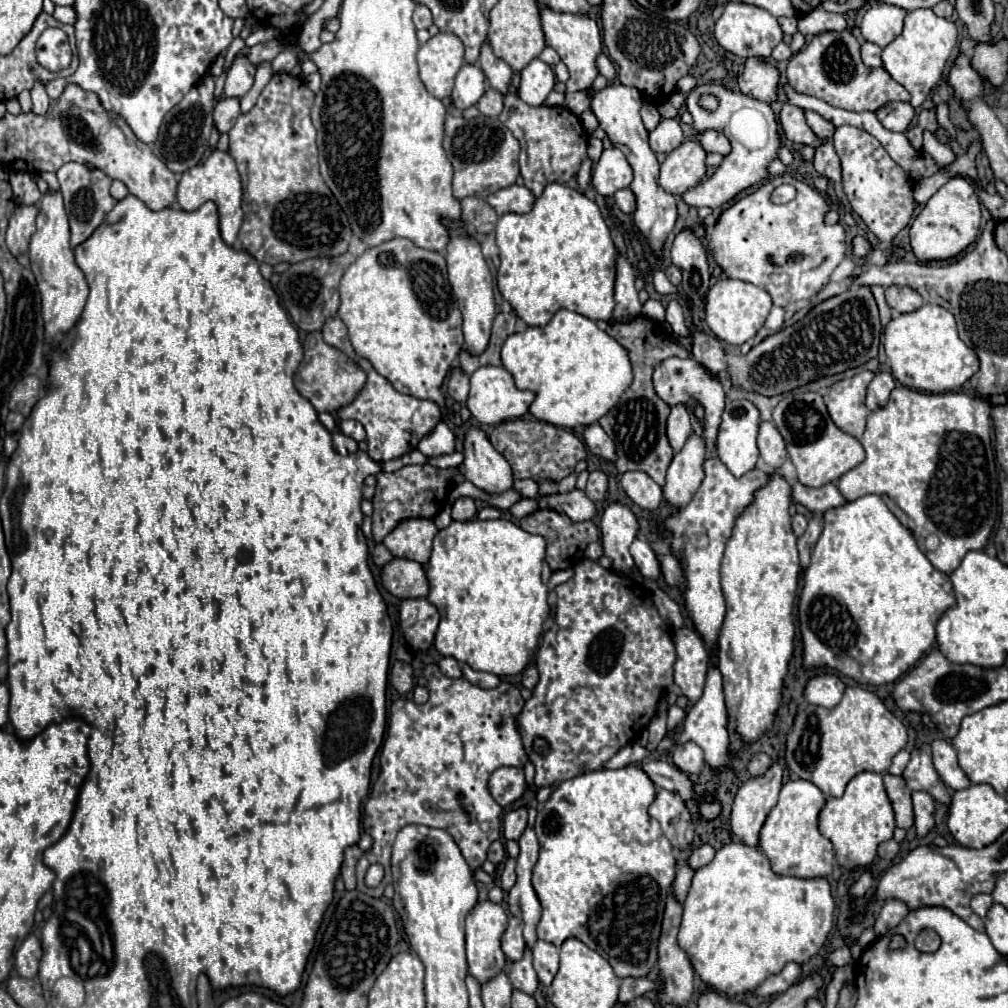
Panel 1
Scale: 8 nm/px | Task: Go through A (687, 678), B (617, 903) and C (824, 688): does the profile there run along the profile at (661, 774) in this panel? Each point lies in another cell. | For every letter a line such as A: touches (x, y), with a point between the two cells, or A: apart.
A: apart
B: touches (647, 775)
C: apart

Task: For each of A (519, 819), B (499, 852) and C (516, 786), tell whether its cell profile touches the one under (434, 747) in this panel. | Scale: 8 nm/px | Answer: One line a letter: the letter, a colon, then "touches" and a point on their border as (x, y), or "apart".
A: touches (501, 824)
B: touches (489, 847)
C: touches (488, 780)

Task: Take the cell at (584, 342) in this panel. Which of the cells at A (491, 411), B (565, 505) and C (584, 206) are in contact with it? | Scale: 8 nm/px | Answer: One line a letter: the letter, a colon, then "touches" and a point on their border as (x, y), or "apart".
A: touches (518, 388)
B: apart
C: touches (567, 310)

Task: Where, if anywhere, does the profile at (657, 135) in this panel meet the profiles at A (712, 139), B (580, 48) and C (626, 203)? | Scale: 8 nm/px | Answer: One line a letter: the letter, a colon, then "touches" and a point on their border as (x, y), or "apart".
A: apart
B: apart
C: apart

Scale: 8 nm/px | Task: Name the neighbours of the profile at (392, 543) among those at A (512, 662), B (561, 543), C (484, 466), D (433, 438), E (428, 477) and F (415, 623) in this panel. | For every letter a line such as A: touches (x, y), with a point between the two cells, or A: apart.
A: touches (432, 547)
B: apart
C: apart
D: apart
E: touches (404, 520)
F: apart

